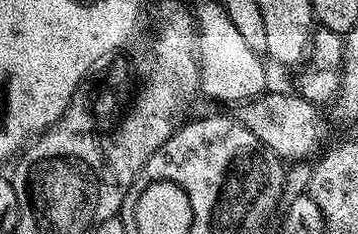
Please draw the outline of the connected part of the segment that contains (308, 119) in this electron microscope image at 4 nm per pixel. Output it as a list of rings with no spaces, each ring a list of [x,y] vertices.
[[[267,92],[261,98],[253,99],[243,105],[241,110],[240,120],[250,129],[252,136],[263,142],[279,158],[283,160],[291,158],[289,160],[291,163],[298,164],[323,153],[322,141],[326,138],[326,122],[322,119],[323,111],[314,103],[304,100],[301,94]]]

